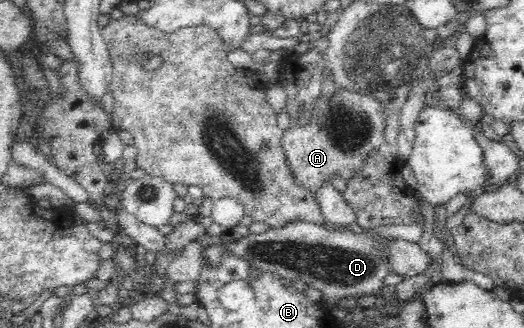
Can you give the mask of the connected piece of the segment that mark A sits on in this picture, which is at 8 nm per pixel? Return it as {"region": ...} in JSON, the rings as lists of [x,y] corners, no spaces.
{"region":[[[337,88],[330,99],[318,96],[311,107],[302,105],[299,116],[283,134],[282,148],[294,176],[312,192],[338,174],[344,180],[360,175],[364,160],[385,143],[386,113],[378,99]]]}

